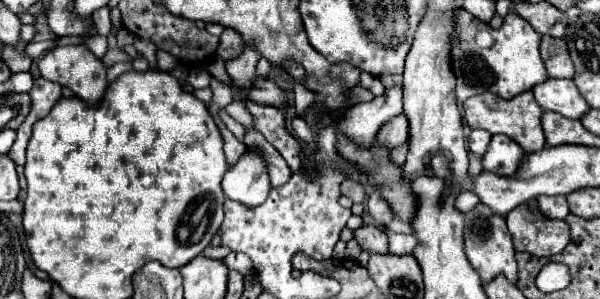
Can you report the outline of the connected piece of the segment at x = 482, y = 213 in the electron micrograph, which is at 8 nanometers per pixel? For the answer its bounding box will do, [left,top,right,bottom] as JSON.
[464,203,516,283]

